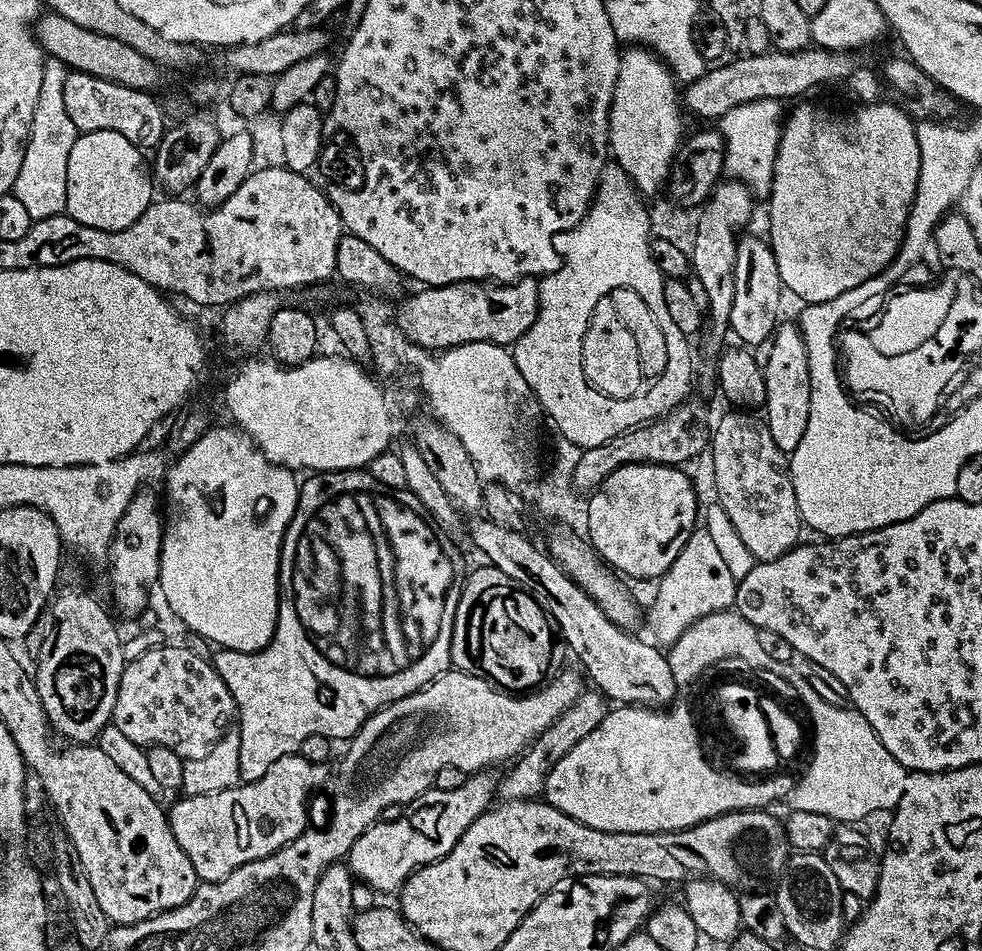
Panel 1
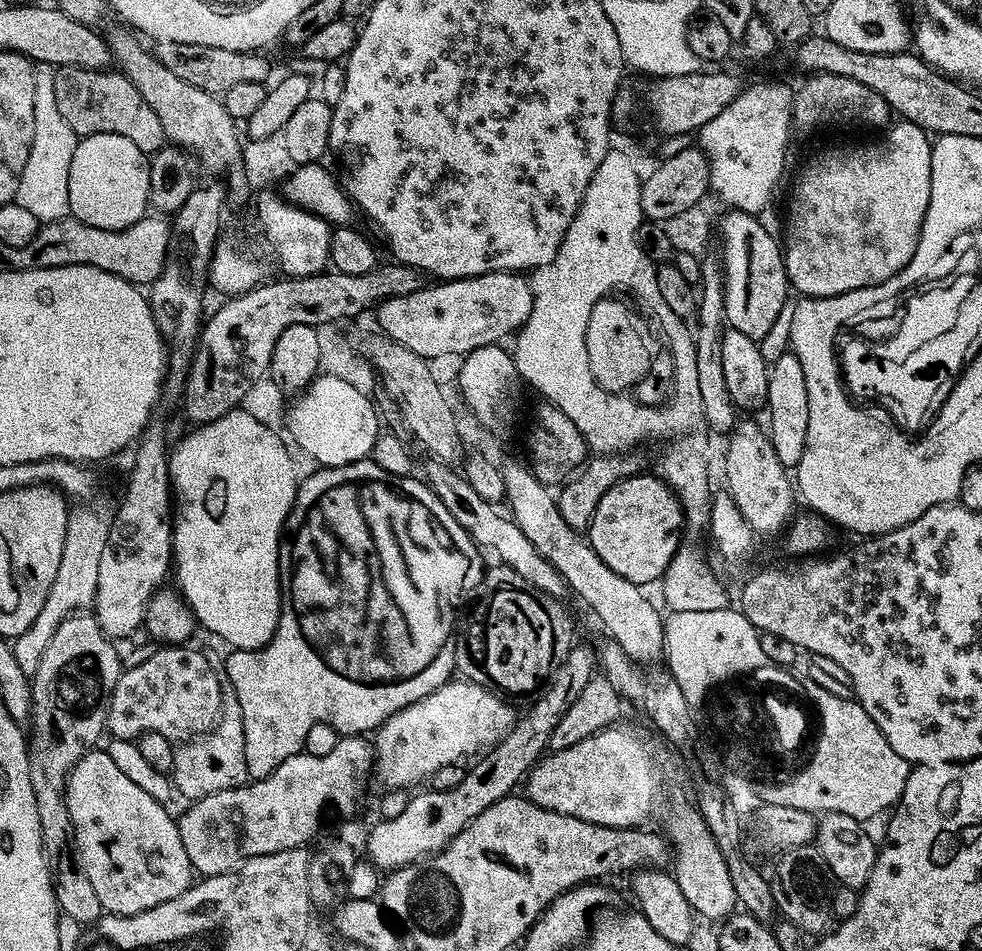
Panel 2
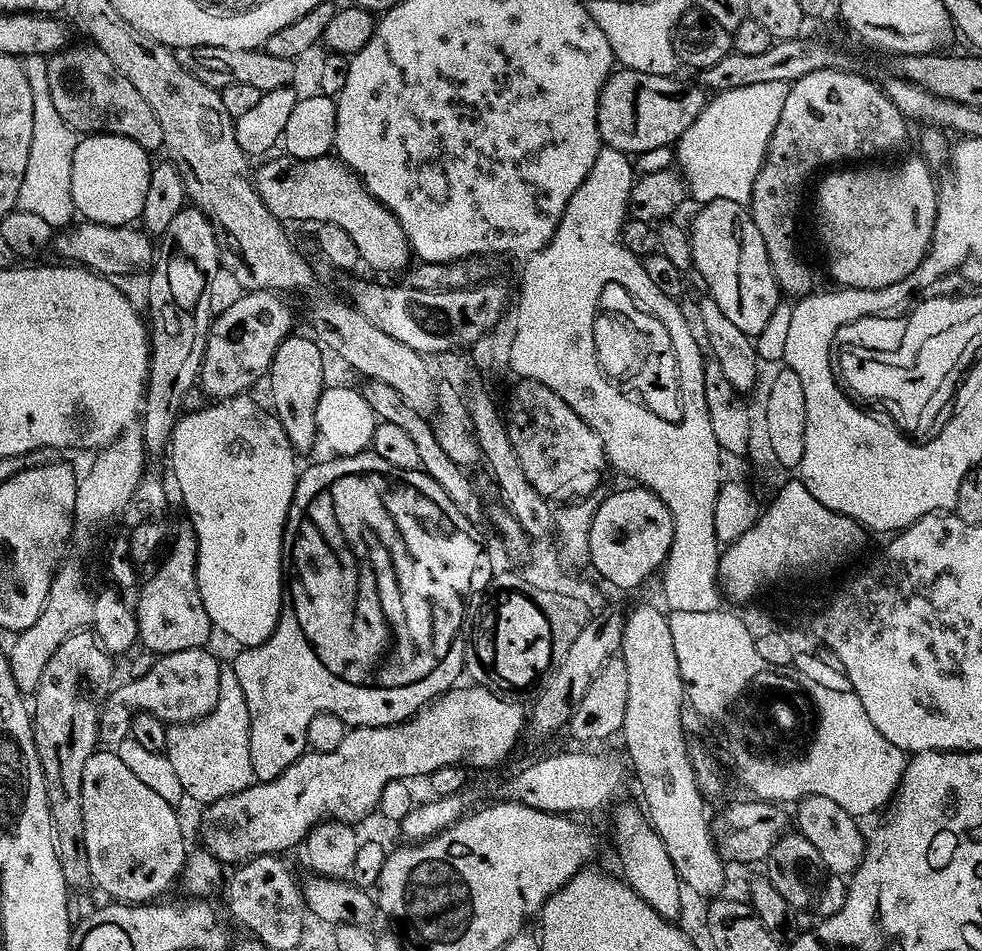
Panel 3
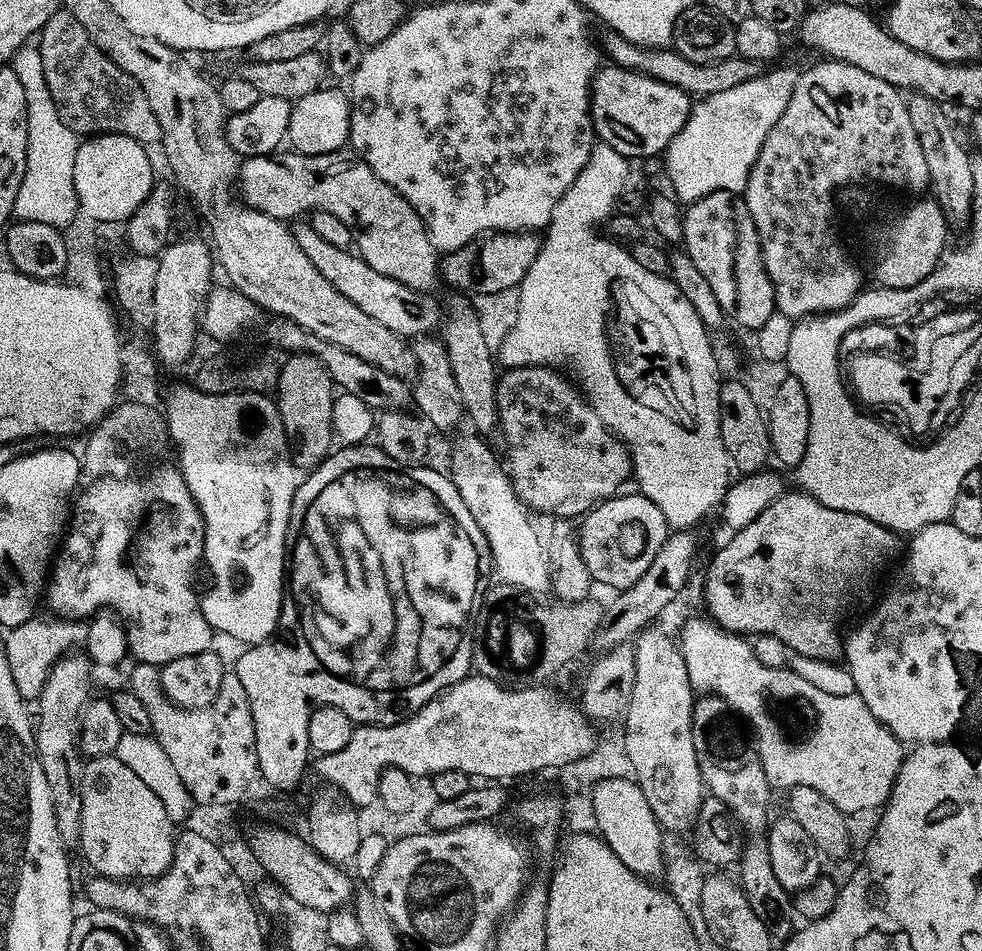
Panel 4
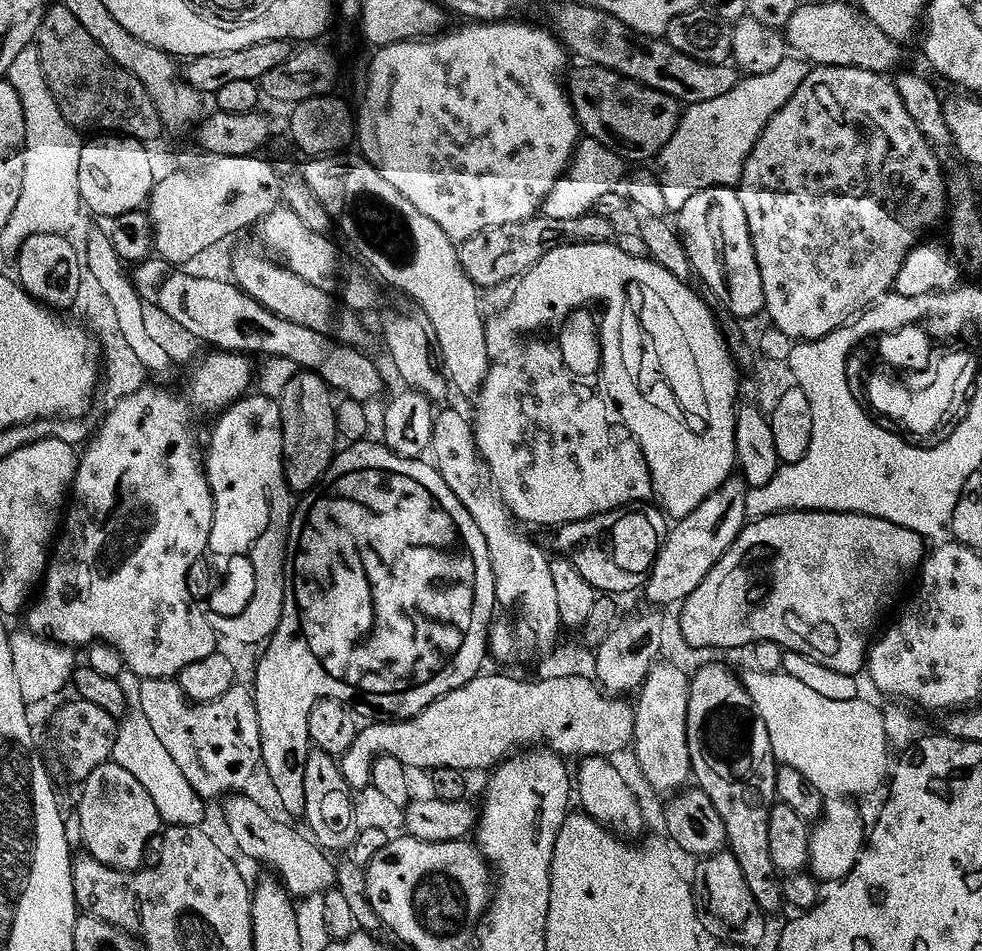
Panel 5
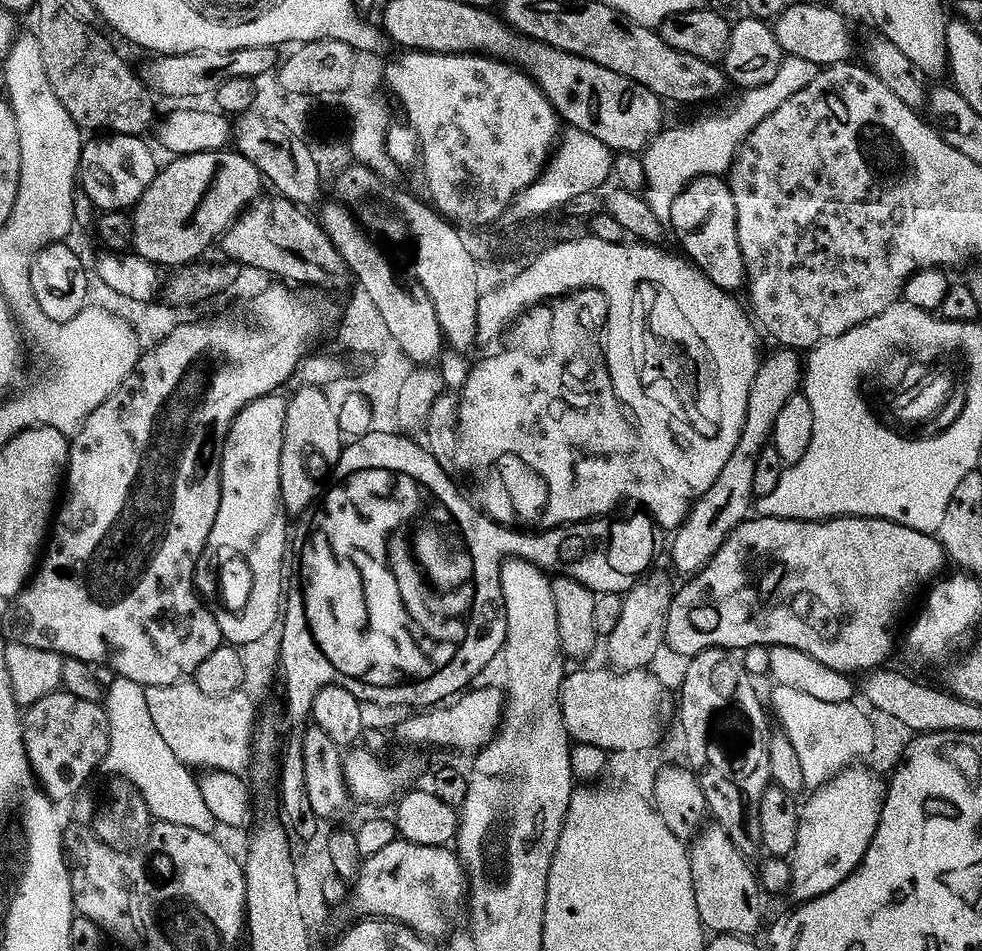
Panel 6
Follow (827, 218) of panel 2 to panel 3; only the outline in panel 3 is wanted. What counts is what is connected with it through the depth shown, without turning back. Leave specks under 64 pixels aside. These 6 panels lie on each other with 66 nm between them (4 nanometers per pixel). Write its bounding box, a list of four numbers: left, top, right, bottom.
[816,154,938,289]

